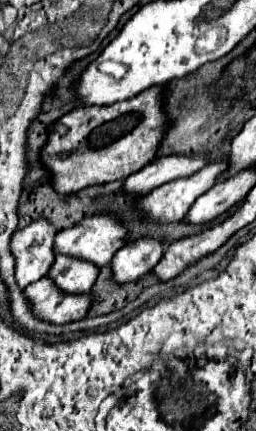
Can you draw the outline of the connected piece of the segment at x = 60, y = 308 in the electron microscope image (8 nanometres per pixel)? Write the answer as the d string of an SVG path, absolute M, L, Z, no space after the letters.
M45 276L39 282L31 282L25 294L31 300L33 312L53 324L83 320L93 304L91 294L63 294L51 278Z

